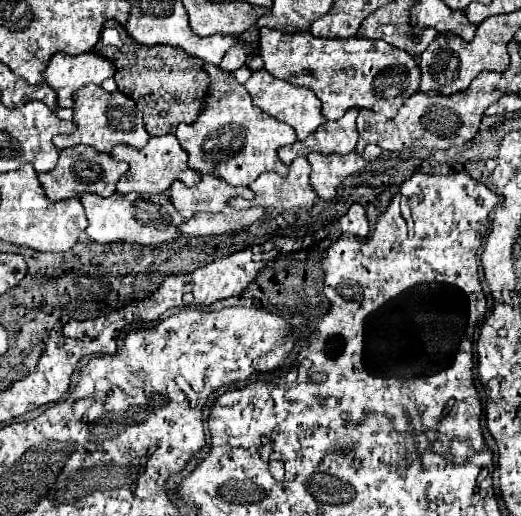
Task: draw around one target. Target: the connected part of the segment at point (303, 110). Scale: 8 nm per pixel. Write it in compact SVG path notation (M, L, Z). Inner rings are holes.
M259 70L259 72L251 74L251 78L245 82L245 88L251 94L255 106L259 106L263 112L277 118L279 122L293 126L297 132L297 140L305 140L309 134L313 134L325 122L325 118L321 114L321 100L305 86L289 84L285 80L271 76L267 70Z

